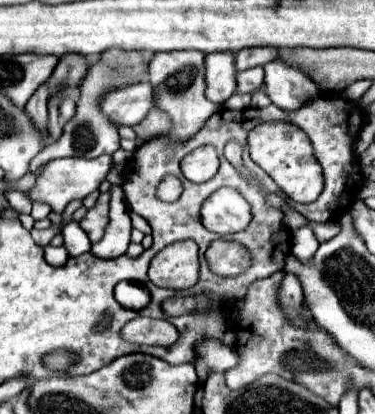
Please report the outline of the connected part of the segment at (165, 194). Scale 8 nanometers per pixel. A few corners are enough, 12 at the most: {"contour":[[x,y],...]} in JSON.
{"contour":[[174,175],[158,185],[162,201],[176,201],[182,193],[182,183]]}

